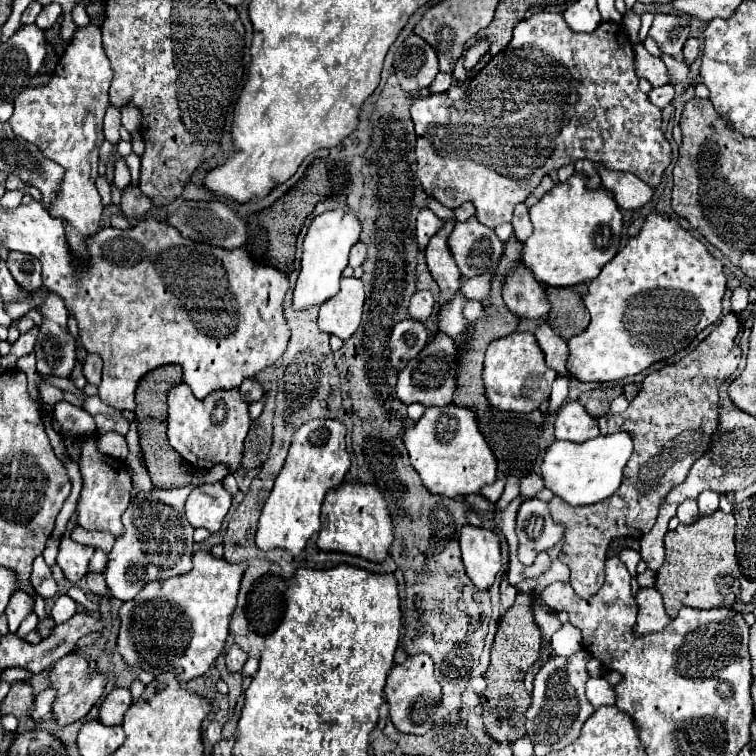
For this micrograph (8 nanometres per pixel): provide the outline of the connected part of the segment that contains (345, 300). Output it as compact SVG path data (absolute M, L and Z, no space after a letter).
M342 277L340 291L320 305L318 327L346 341L360 325L362 305L364 305L362 281L354 277Z

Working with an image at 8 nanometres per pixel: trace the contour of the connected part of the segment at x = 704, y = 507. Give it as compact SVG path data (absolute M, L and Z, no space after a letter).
M702 491L702 495L696 499L698 501L698 509L700 509L700 515L710 515L718 509L718 499L720 495L714 493L714 491Z

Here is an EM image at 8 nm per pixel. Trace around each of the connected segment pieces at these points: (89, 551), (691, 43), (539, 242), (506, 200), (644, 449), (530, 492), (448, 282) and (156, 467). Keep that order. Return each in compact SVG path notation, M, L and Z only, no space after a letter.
M68 533L62 537L60 547L58 547L58 559L56 563L60 565L64 577L70 583L80 581L88 573L88 563L94 555L94 547L80 545L68 537Z
M690 37L686 41L686 45L684 45L684 59L686 59L686 63L692 63L696 59L698 51L700 51L700 39L698 37Z
M574 171L566 183L558 183L546 197L530 207L530 221L534 233L524 243L522 261L540 283L554 287L588 283L598 277L602 267L618 253L624 225L612 193L602 185L590 189L588 177L582 171Z
M534 13L514 27L512 41L484 69L464 85L452 83L444 93L416 99L410 113L416 127L416 175L426 193L450 209L472 201L478 221L492 229L512 221L514 205L522 203L544 175L576 159L602 161L610 169L630 171L650 187L660 183L672 159L670 143L662 133L662 111L638 89L632 43L626 29L612 21L602 21L592 33L576 33L558 13Z
M726 313L722 323L700 345L674 365L666 365L644 377L642 389L628 409L616 417L612 413L598 419L604 435L628 431L634 439L634 455L624 469L620 489L606 501L572 507L552 497L548 503L554 523L564 527L564 545L558 559L570 569L570 585L580 597L592 597L605 581L607 549L616 537L642 537L656 523L658 509L670 489L682 483L718 427L720 397L718 387L732 377L740 363L736 335L740 323L734 313Z
M528 475L520 483L520 495L522 497L536 497L536 493L542 489L544 489L544 481L540 475Z
M444 219L442 229L430 239L426 247L426 263L434 277L434 281L440 285L440 305L450 301L452 295L462 285L462 275L458 273L458 267L454 265L454 257L448 247L450 233L456 225L454 219Z
M164 365L164 367L158 367L146 373L146 377L142 377L136 389L136 411L134 413L138 421L140 447L142 447L152 483L162 489L186 487L192 483L192 467L188 467L186 461L182 461L182 457L174 453L174 449L170 449L170 443L166 439L166 391L180 381L182 381L180 365Z

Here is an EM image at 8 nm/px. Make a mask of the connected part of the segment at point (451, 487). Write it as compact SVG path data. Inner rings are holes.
M430 407L414 427L406 429L402 439L408 449L412 467L420 473L422 483L432 493L448 497L470 495L480 493L484 485L496 481L496 457L480 431L476 415L466 407Z

